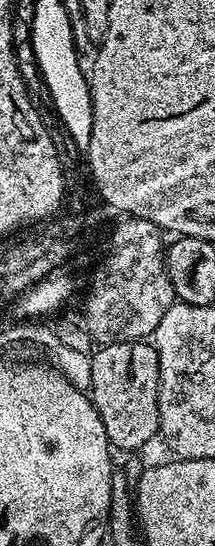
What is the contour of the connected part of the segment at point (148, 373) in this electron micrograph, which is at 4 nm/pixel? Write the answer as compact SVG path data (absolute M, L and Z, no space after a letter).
M147 340L102 345L91 354L90 359L90 396L102 419L102 427L106 427L109 446L116 451L142 448L152 436L160 433L160 368L156 346Z

